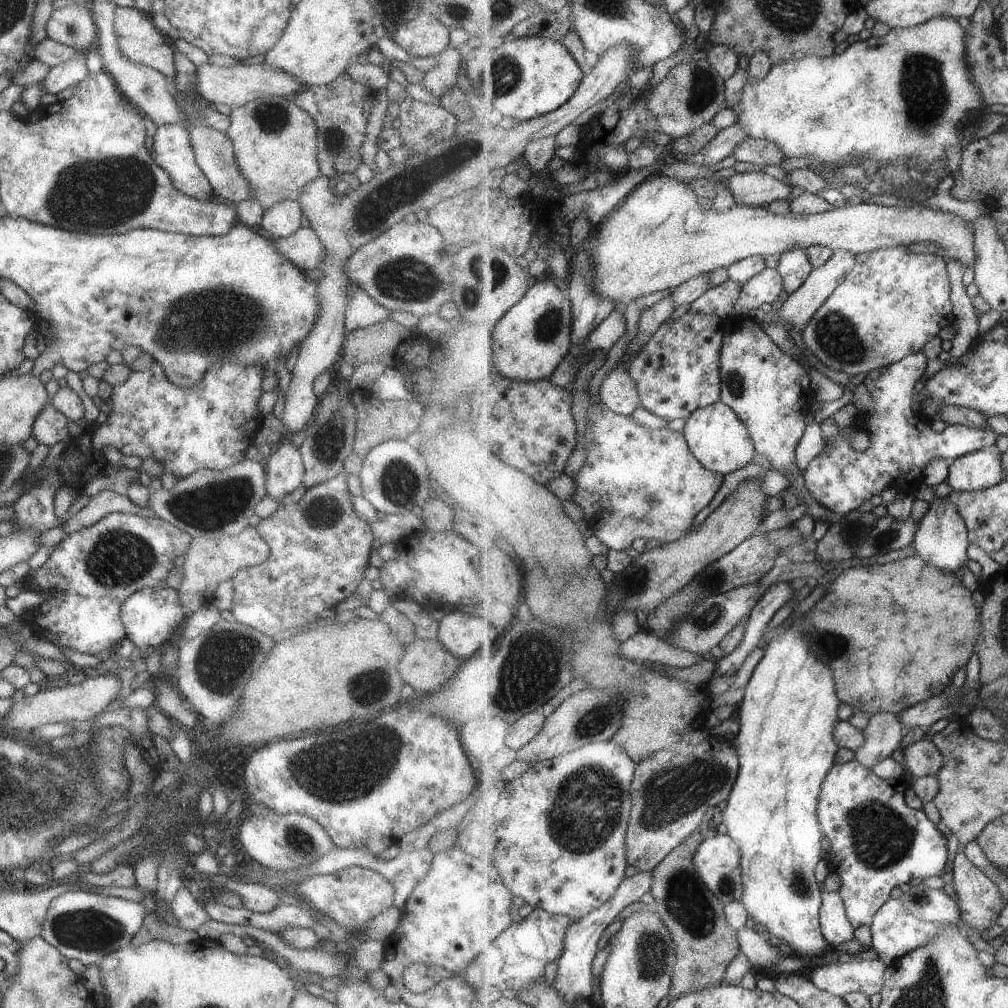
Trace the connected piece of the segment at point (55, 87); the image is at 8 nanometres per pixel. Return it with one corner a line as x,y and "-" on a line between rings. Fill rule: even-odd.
83,51
77,52
76,57
51,67
46,76
38,82
45,93
55,95
67,86
78,83
86,76

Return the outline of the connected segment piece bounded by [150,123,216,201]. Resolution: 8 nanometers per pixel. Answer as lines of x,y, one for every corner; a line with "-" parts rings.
177,123
157,125
155,133
152,136
152,141
151,158
153,162
167,174
171,181
171,186
175,188
175,190
178,190
185,196
199,200
209,201
216,199
208,180
205,178
202,170
195,164
188,132
184,126

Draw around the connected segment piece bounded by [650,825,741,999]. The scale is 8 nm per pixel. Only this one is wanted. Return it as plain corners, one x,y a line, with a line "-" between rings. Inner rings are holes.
705,825
703,829
690,834
651,874
650,892
655,900
653,906
667,925
676,944
676,965
669,999
721,984
727,968
741,951
739,930
732,928
725,916
726,904
715,896
694,865
696,850
709,832
711,829

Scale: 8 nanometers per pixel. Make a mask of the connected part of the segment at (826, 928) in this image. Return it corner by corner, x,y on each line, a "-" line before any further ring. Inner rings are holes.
838,891
823,893
822,913
820,923
825,938
830,942
831,947
853,940
857,930
849,920
846,911
844,898

